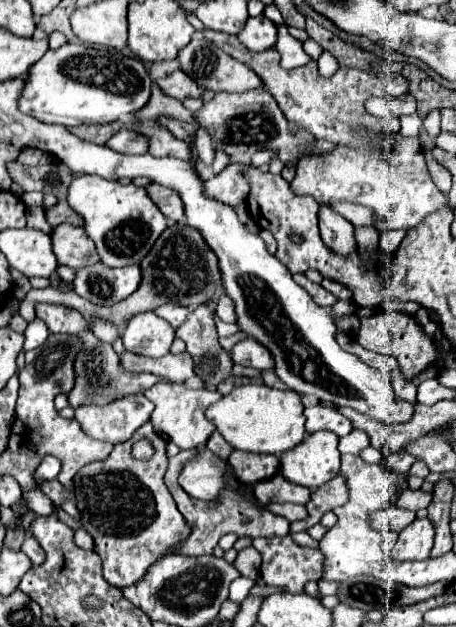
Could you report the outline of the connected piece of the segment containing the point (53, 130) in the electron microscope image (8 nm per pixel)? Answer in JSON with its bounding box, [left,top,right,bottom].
[22,114,414,424]

